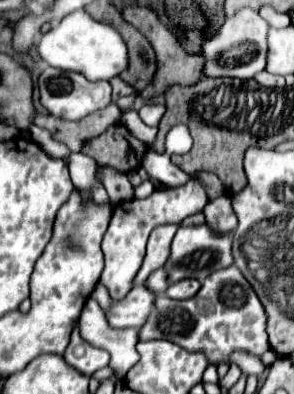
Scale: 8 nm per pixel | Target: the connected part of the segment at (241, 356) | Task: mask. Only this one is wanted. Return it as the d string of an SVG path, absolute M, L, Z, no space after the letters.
M235 353L235 363L243 369L245 375L261 375L265 371L265 365L259 361L259 357L247 357L247 353Z

